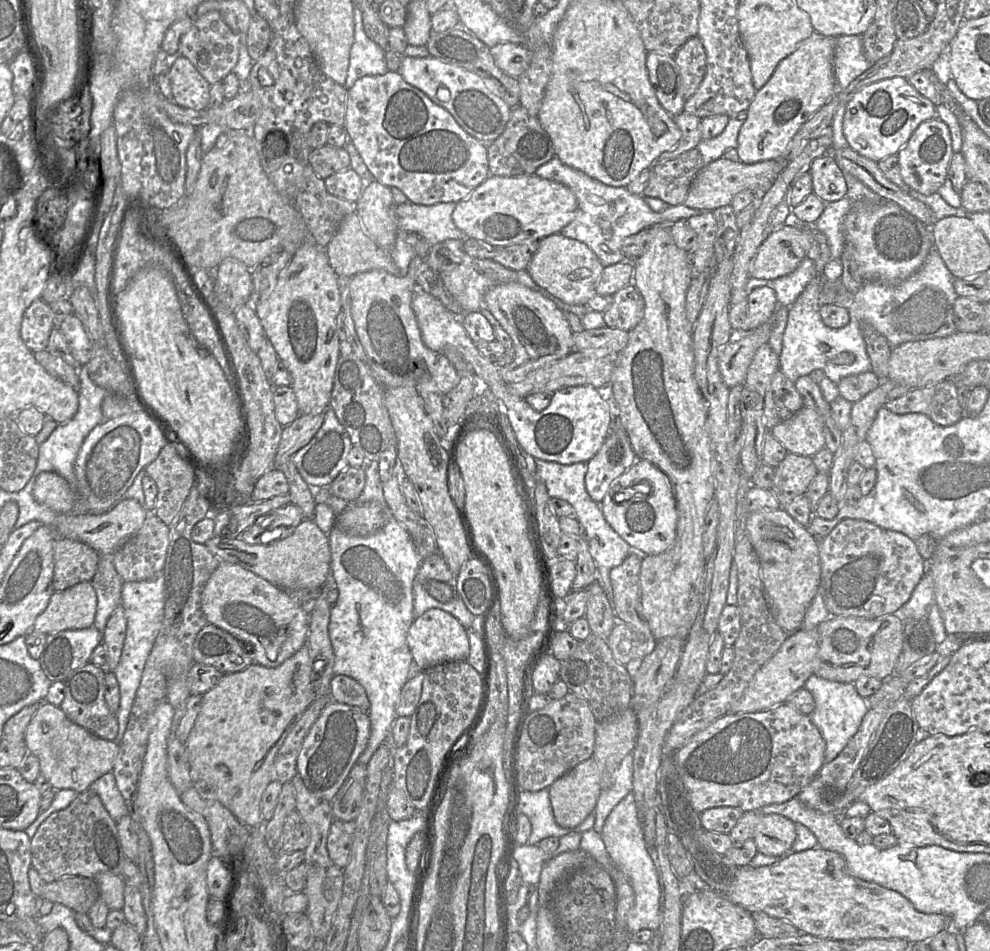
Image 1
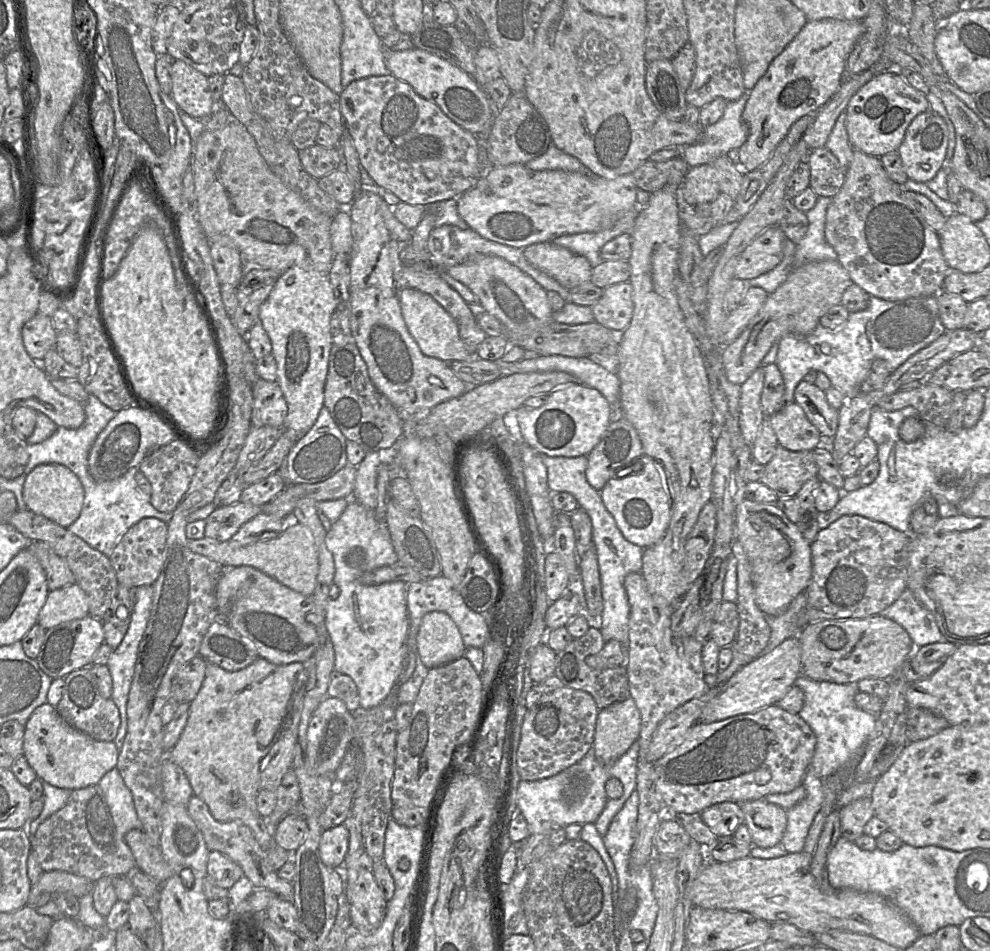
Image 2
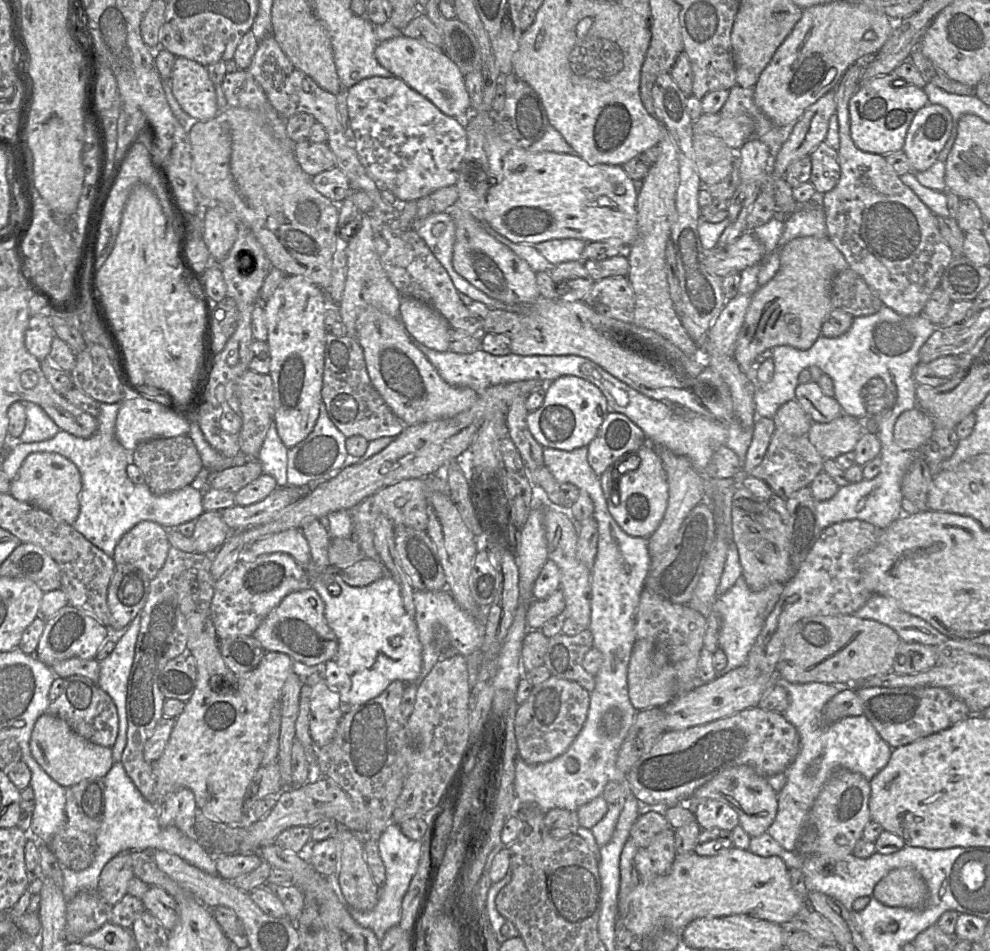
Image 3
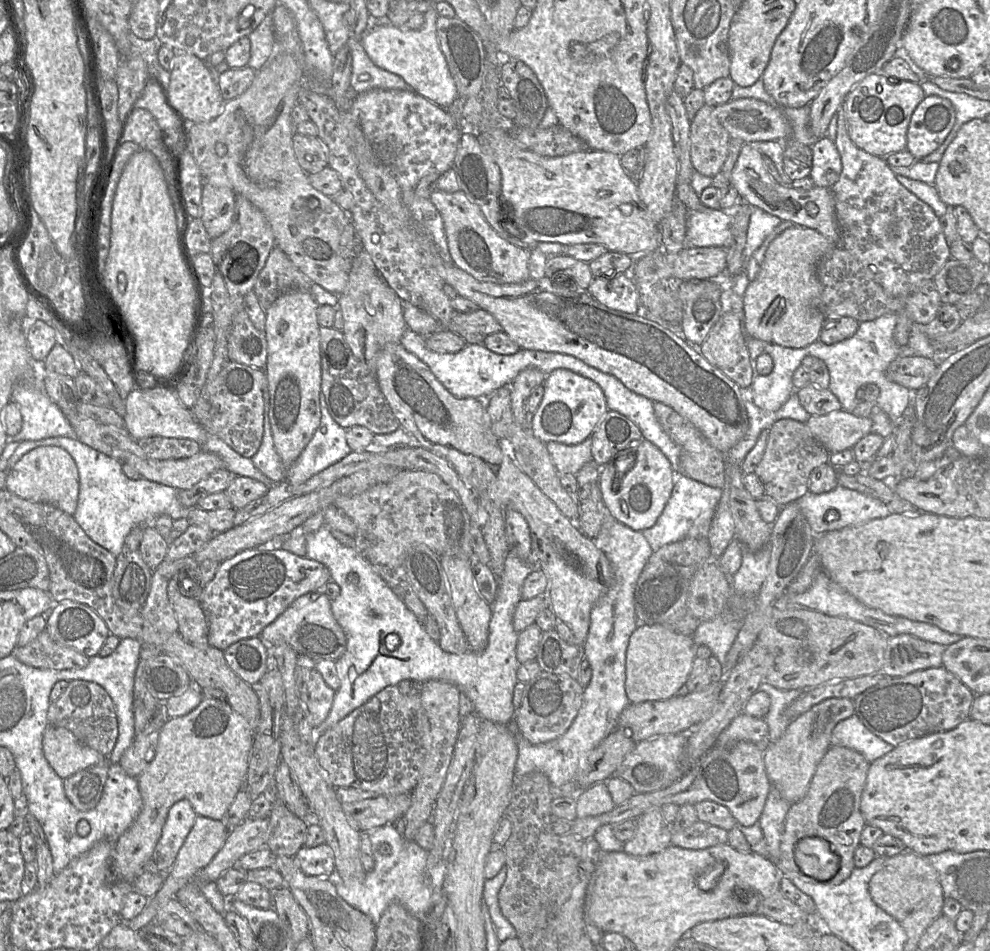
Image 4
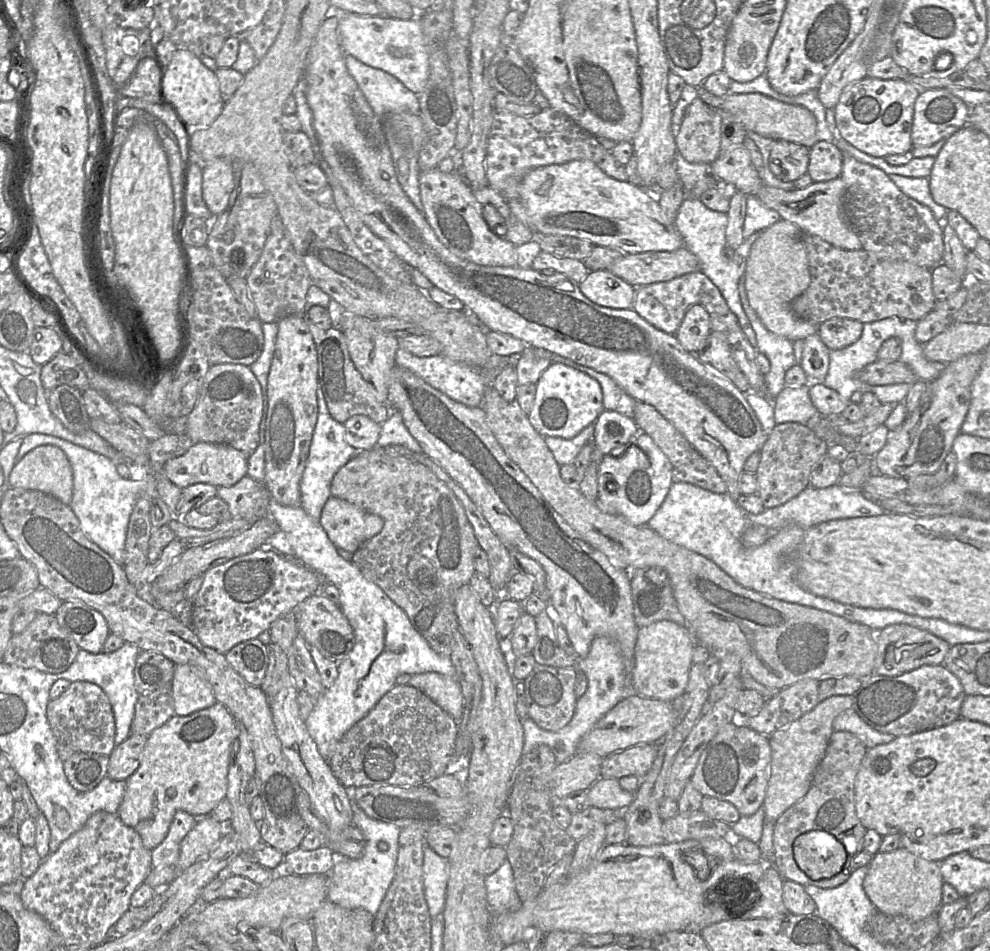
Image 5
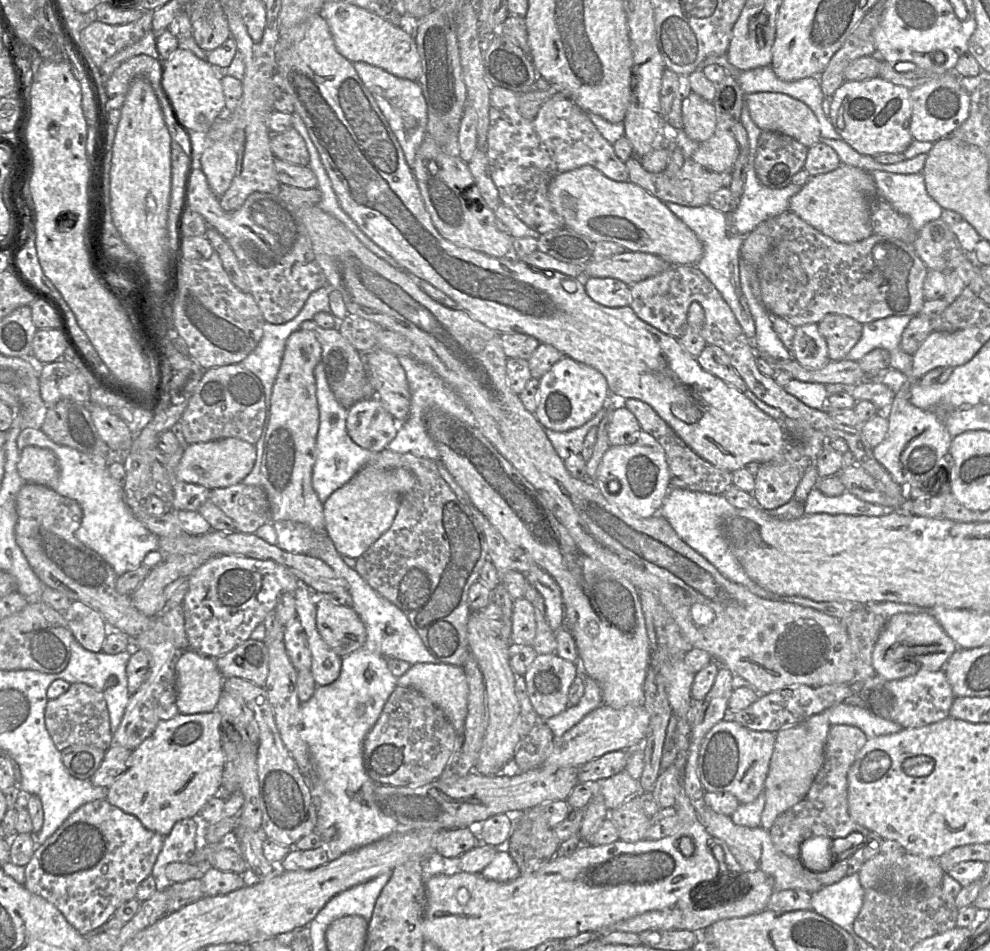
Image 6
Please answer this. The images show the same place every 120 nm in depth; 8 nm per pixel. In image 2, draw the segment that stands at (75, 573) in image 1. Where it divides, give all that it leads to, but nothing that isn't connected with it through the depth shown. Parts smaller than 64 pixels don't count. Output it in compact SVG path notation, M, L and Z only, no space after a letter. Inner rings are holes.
M30 541L26 547L41 565L49 591L76 583L75 577L67 563L58 556L47 543Z

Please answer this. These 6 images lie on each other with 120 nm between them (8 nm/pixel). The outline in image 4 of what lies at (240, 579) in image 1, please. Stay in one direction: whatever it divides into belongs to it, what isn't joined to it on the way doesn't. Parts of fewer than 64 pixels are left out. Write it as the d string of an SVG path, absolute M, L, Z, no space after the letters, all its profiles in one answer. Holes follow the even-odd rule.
M311 591L297 598L274 622L262 630L260 638L268 646L286 642L298 655L308 656L314 661L337 661L347 646L346 633L333 616L331 600L323 591Z

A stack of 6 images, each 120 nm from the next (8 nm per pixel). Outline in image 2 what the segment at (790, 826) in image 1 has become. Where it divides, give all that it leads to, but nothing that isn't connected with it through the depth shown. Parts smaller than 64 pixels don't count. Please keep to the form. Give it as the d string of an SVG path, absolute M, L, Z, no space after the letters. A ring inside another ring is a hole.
M764 799L737 803L744 813L753 846L768 848L780 843L787 825L786 810Z

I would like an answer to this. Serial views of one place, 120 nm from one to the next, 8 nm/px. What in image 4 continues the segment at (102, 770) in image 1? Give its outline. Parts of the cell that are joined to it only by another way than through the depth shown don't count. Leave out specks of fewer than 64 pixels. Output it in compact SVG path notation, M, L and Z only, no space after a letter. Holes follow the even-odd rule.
M51 724L43 734L42 749L49 765L62 780L107 759L81 743L69 730Z

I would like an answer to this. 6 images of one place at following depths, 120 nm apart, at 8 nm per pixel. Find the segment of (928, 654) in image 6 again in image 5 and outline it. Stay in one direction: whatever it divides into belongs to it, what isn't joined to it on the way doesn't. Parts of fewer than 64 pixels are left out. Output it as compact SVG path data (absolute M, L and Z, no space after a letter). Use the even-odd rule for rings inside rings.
M893 624L877 632L877 654L875 673L898 676L924 665L941 665L950 645L932 633L907 624Z

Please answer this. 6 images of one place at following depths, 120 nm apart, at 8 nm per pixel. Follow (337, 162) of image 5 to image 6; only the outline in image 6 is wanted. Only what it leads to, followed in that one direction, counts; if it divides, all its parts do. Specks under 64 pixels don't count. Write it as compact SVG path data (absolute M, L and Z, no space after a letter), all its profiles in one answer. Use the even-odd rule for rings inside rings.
M314 14L314 15L310 16L304 22L302 22L302 23L298 24L297 26L295 26L295 27L291 28L290 30L288 30L285 35L282 35L281 37L279 37L279 39L278 39L278 41L276 43L276 46L275 46L275 68L274 68L274 73L273 73L272 79L273 79L273 82L274 82L275 86L276 86L276 88L280 89L282 92L287 93L291 97L293 105L294 105L294 112L297 113L300 116L300 118L303 120L303 122L304 122L304 124L306 126L308 134L309 134L309 136L310 136L310 138L311 138L311 140L312 140L312 142L314 144L314 146L316 147L316 149L318 151L320 160L321 160L321 162L322 162L322 164L323 164L323 166L324 166L324 168L325 168L325 170L327 172L327 175L328 175L328 177L329 177L329 179L331 181L333 190L334 190L334 192L335 192L335 194L337 196L337 199L339 201L339 204L340 204L341 208L344 210L344 212L346 214L348 214L350 216L350 218L357 224L357 226L360 228L360 230L365 235L367 235L375 244L377 244L379 247L381 247L383 250L385 250L389 255L391 255L395 259L395 261L401 266L401 268L403 270L405 270L406 272L408 272L412 277L424 280L424 281L430 283L431 285L433 285L435 288L441 290L443 293L445 293L447 296L449 296L452 300L454 300L457 303L458 307L463 309L463 310L465 310L472 318L474 318L475 320L478 320L479 322L484 324L486 327L488 327L488 328L490 328L490 329L492 329L492 330L494 330L494 331L496 331L498 333L522 333L522 334L526 334L526 335L532 336L532 337L536 338L540 343L546 343L546 344L552 345L558 351L560 351L563 354L563 356L570 357L570 358L572 358L572 359L574 359L574 360L576 360L578 362L584 363L584 364L586 364L588 366L591 366L591 367L597 369L600 373L603 374L603 376L605 377L605 379L607 381L608 389L609 389L609 392L610 392L610 397L613 397L615 400L619 400L619 401L623 401L623 400L626 400L626 399L638 399L640 401L643 401L643 402L647 403L674 430L674 432L684 441L684 443L690 449L692 449L701 458L703 458L704 460L706 460L707 462L711 463L712 465L714 465L714 466L716 466L718 468L721 468L721 469L724 469L724 470L728 470L729 472L733 472L733 471L735 471L737 469L743 468L749 462L759 462L760 464L763 464L763 463L766 463L766 462L769 462L769 461L773 460L777 455L779 455L784 450L785 441L786 441L786 432L785 432L785 430L784 430L784 428L782 426L782 423L779 420L776 420L776 419L772 418L771 416L767 415L762 410L760 410L748 397L745 396L745 394L743 392L739 391L734 386L726 383L725 381L723 381L719 377L717 377L717 376L707 372L706 370L704 370L700 366L700 364L697 362L697 359L696 359L697 357L694 357L694 356L690 355L682 347L682 345L679 343L678 339L674 338L671 335L668 335L668 334L665 334L665 333L661 332L660 330L656 329L655 327L653 327L650 324L646 323L645 321L641 320L635 314L635 312L633 311L633 309L630 306L618 307L618 308L610 308L610 307L606 307L606 306L600 305L600 304L594 302L587 295L587 293L585 292L585 289L584 289L584 281L580 281L579 279L577 279L575 277L568 276L568 275L560 273L558 271L540 271L540 270L538 270L536 268L533 268L533 267L527 265L526 263L524 263L520 259L517 259L517 258L515 258L513 256L508 256L508 257L503 257L503 258L496 258L496 257L492 257L492 256L486 255L486 254L484 254L482 252L478 252L478 251L475 251L475 250L472 250L472 249L469 249L469 248L458 247L458 246L454 245L453 243L445 240L440 235L440 233L437 231L436 227L434 226L434 224L432 222L431 216L430 216L429 212L427 211L427 209L425 207L425 204L423 202L423 199L422 199L422 196L421 196L418 184L417 184L417 180L416 180L415 175L414 175L414 171L407 164L405 156L404 156L404 152L403 152L399 142L397 141L394 133L392 132L392 130L391 130L387 120L385 119L384 115L382 114L382 112L380 111L379 107L377 106L377 104L375 102L375 99L373 98L371 93L368 91L368 89L362 83L361 79L359 78L358 74L356 73L356 71L355 71L355 69L354 69L354 67L352 65L352 62L350 62L348 59L343 57L337 51L337 49L335 47L335 44L334 44L333 37L332 37L330 29L329 29L329 26L328 26L327 22L325 21L325 19L322 18L319 14Z

